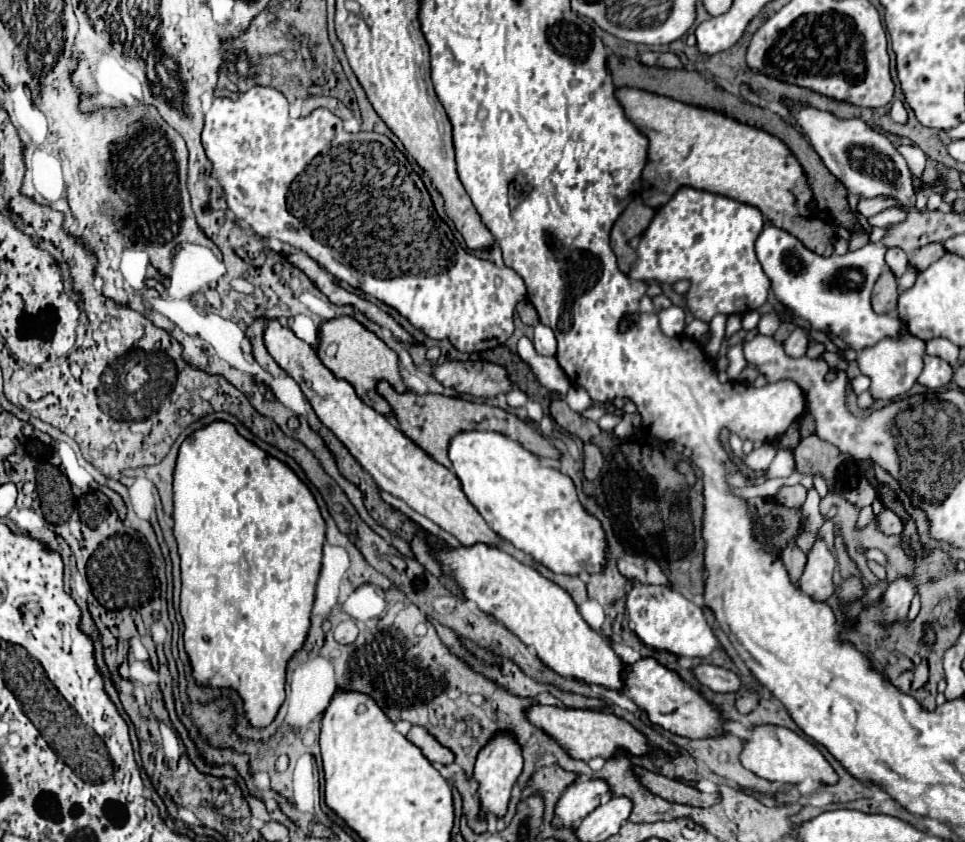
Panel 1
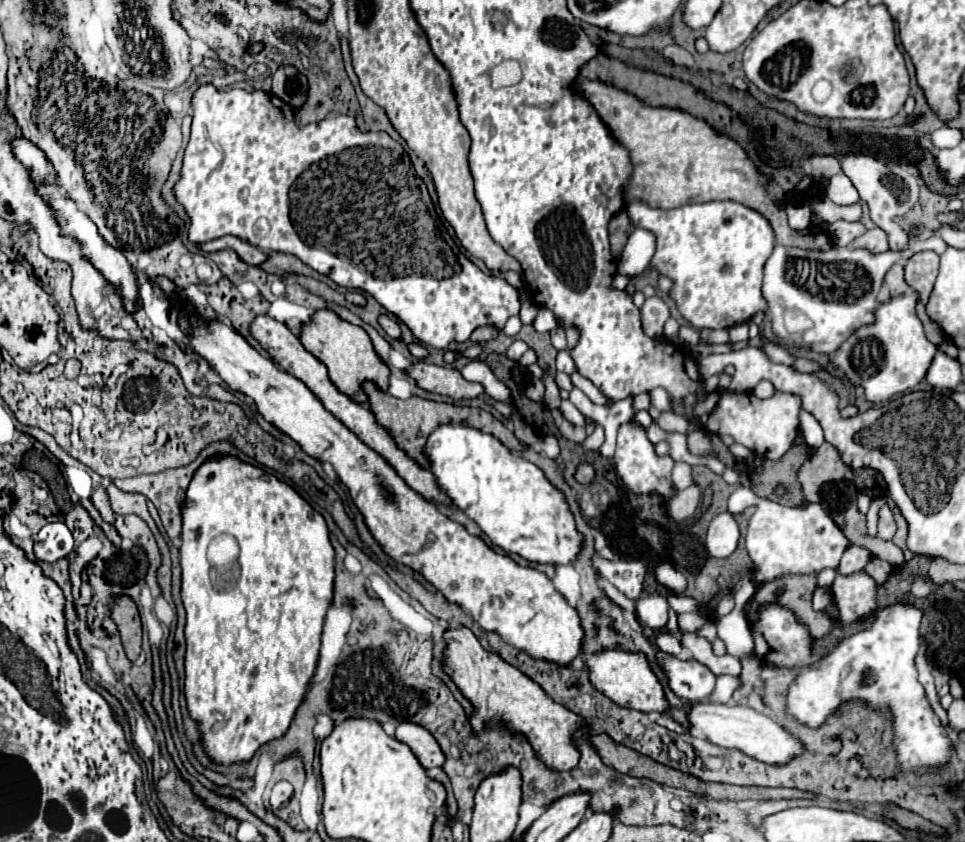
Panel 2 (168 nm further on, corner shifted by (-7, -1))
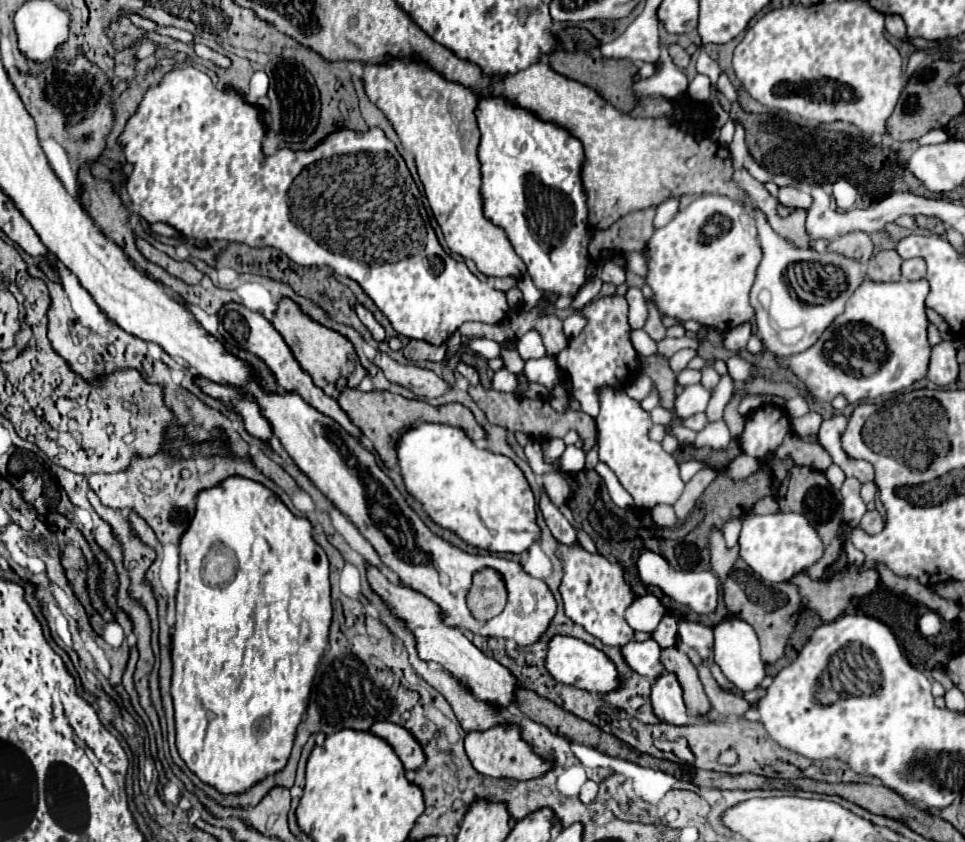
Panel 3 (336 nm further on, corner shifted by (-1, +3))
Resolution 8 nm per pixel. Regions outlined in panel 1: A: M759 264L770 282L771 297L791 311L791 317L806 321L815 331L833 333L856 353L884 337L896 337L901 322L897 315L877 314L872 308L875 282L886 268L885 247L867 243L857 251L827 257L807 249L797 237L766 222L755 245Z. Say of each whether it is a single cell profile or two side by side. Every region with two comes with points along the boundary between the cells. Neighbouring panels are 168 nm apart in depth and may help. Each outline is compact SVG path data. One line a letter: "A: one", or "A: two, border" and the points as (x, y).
A: one

